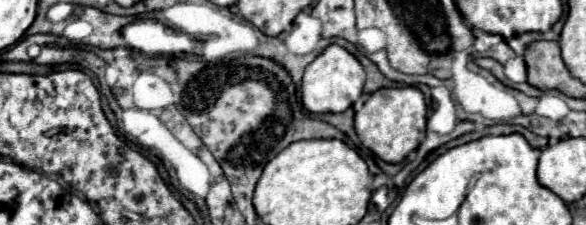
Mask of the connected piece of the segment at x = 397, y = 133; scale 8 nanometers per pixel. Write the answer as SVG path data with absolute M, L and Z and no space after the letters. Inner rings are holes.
M394 87L376 91L355 113L354 127L362 145L386 163L400 163L426 137L426 103L418 87Z

